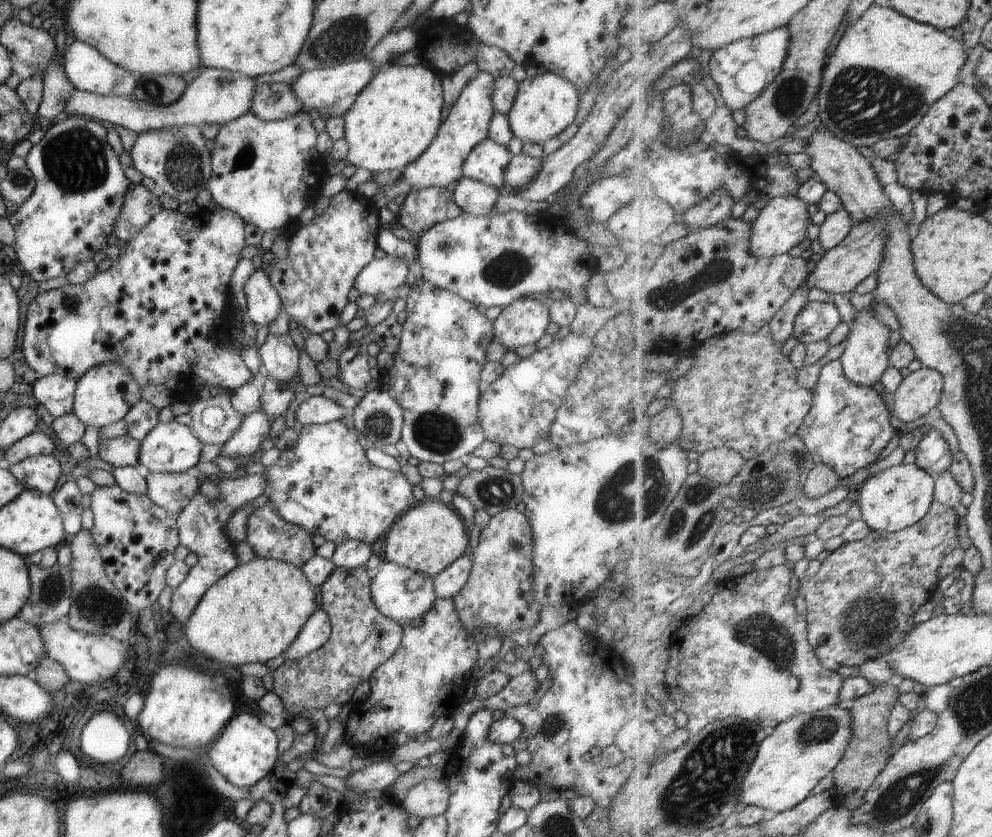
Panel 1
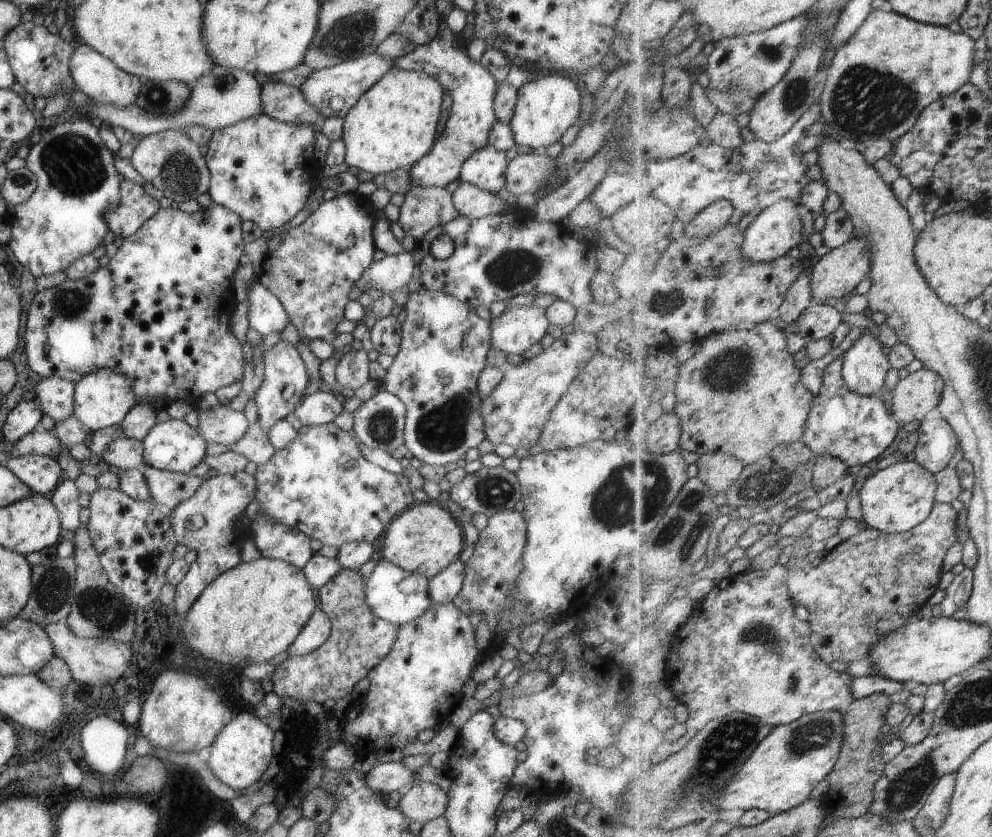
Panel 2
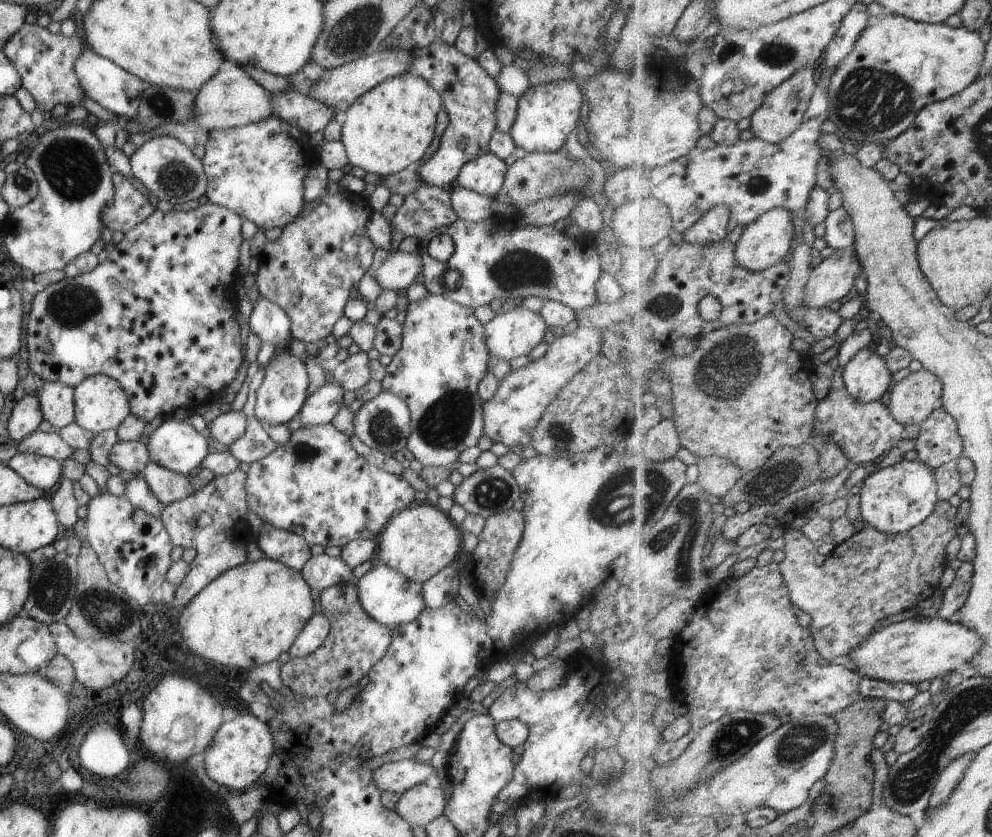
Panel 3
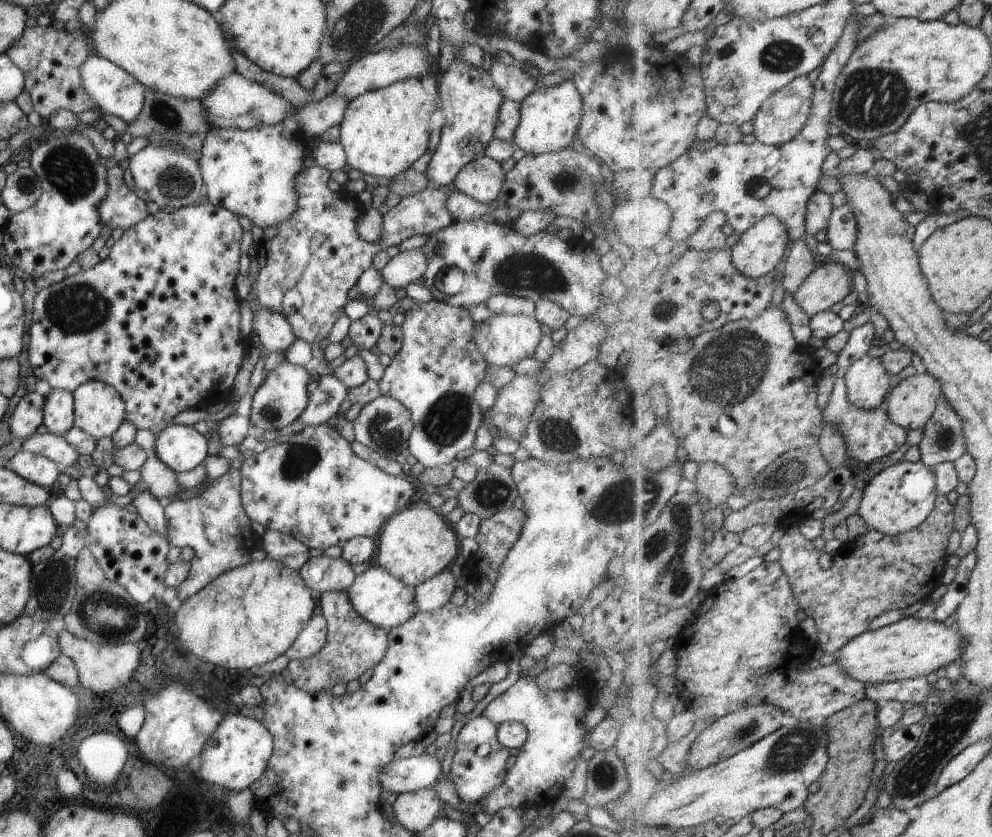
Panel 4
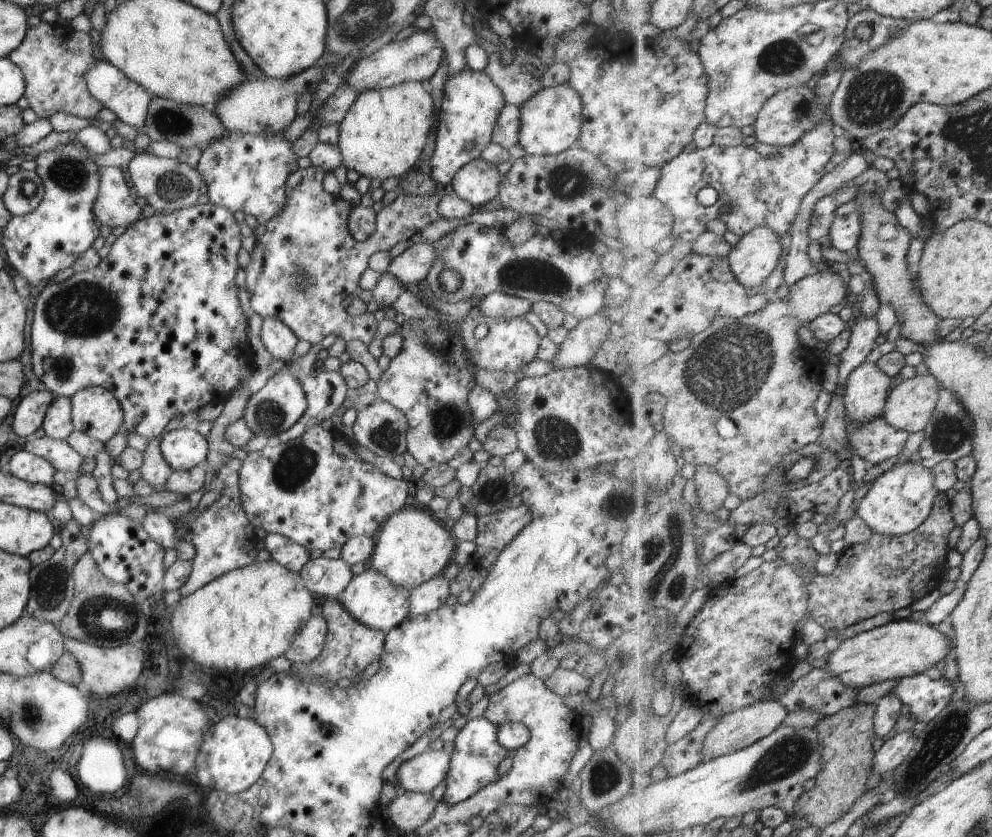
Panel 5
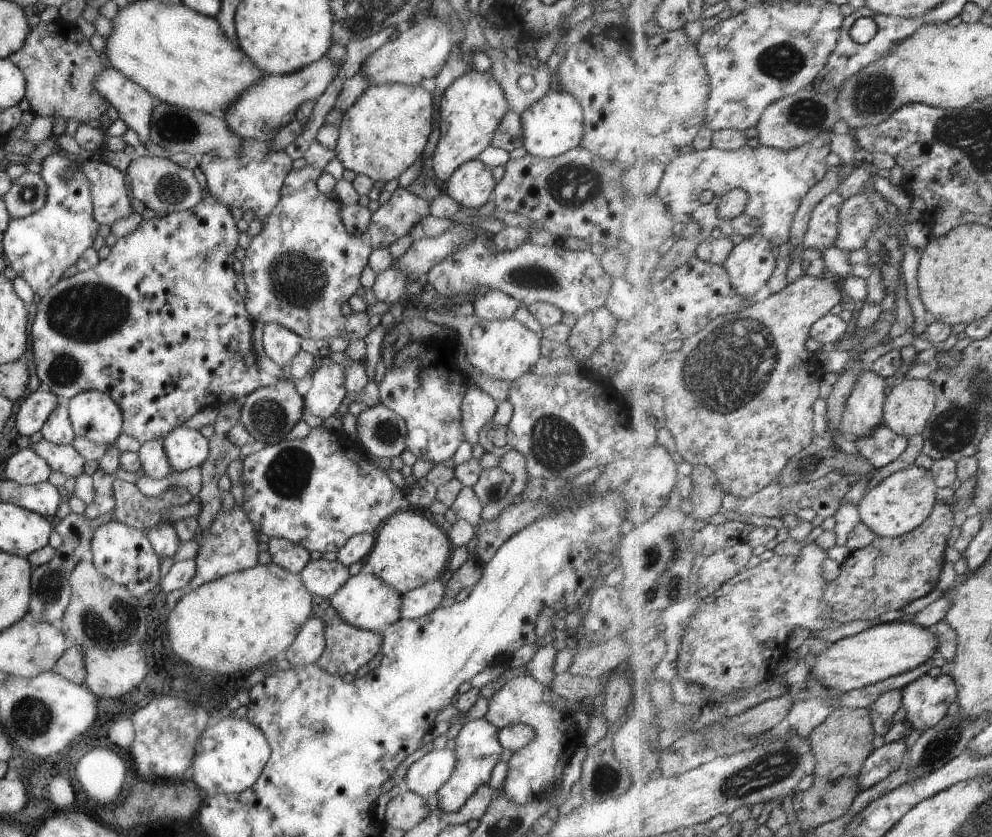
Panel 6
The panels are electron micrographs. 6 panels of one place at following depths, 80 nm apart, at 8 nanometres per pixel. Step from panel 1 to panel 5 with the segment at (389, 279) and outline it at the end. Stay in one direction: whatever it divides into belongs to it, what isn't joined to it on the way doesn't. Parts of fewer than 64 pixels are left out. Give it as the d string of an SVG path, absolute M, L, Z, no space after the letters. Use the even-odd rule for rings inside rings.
M419 242L410 244L399 256L391 259L386 272L395 276L399 284L409 286L425 279L433 260L435 260L435 246L433 242Z

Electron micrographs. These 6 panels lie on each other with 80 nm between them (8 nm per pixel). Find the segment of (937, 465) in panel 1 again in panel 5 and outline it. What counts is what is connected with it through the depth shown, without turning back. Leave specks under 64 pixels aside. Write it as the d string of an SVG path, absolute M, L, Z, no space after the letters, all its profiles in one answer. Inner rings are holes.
M941 388L941 402L937 404L936 414L925 428L920 456L925 460L933 460L936 464L944 461L956 464L961 458L973 454L973 440L975 440L975 424L969 410L963 407L951 390Z

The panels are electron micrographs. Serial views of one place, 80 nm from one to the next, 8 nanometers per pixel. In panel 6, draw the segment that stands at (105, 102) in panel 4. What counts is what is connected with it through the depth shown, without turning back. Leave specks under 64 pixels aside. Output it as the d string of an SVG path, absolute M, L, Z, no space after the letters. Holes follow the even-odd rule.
M103 67L103 70L95 76L93 89L97 90L97 93L101 94L101 97L105 98L106 102L109 102L109 105L117 111L118 118L125 123L127 129L133 130L139 136L141 142L144 143L149 140L150 120L156 103L149 93L141 89L141 86L138 86L135 82L122 76L119 71L112 67Z

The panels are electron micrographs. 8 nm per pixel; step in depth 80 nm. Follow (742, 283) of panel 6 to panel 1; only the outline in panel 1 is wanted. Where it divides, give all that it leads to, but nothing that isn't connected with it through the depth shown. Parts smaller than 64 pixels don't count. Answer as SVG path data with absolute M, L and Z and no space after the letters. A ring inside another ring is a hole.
M781 195L765 205L752 226L752 253L771 258L784 255L795 246L805 247L807 228L811 224L808 204L799 195Z

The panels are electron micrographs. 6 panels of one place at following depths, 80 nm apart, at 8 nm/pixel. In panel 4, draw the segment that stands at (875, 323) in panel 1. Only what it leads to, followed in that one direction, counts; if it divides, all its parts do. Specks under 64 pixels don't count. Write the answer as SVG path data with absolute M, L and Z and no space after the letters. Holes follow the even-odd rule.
M860 356L846 372L848 400L860 409L874 409L884 406L889 393L890 374L881 358Z

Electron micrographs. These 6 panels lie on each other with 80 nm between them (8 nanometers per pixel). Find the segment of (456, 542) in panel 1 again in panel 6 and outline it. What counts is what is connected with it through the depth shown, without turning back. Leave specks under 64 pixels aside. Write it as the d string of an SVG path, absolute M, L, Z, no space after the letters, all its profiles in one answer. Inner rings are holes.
M398 511L387 518L377 530L371 550L362 562L365 570L385 582L391 590L403 595L431 579L438 578L444 572L452 548L447 535L425 516Z

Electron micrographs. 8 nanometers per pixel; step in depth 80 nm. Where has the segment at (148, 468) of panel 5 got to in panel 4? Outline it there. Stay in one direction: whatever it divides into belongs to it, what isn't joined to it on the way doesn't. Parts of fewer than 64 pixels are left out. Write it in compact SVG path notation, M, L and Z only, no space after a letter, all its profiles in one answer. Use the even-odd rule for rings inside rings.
M153 451L139 470L143 484L147 484L147 490L156 499L173 497L181 490L175 480L176 473L159 461Z

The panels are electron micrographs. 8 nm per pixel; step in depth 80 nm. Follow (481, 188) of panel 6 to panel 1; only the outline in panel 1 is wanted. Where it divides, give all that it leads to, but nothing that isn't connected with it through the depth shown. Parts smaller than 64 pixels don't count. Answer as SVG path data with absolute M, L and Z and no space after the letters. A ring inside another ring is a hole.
M489 137L482 138L465 157L462 176L497 189L504 182L504 170L510 158L507 146L493 142Z

